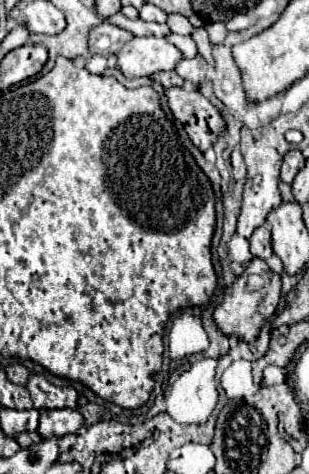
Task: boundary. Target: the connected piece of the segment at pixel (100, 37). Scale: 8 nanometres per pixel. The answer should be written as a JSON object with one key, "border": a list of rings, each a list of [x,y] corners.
{"border":[[[107,21],[95,25],[91,31],[89,31],[89,51],[91,53],[97,53],[97,55],[103,55],[103,57],[109,57],[109,55],[115,55],[119,53],[119,49],[131,39],[133,35],[117,25],[111,25]]]}

